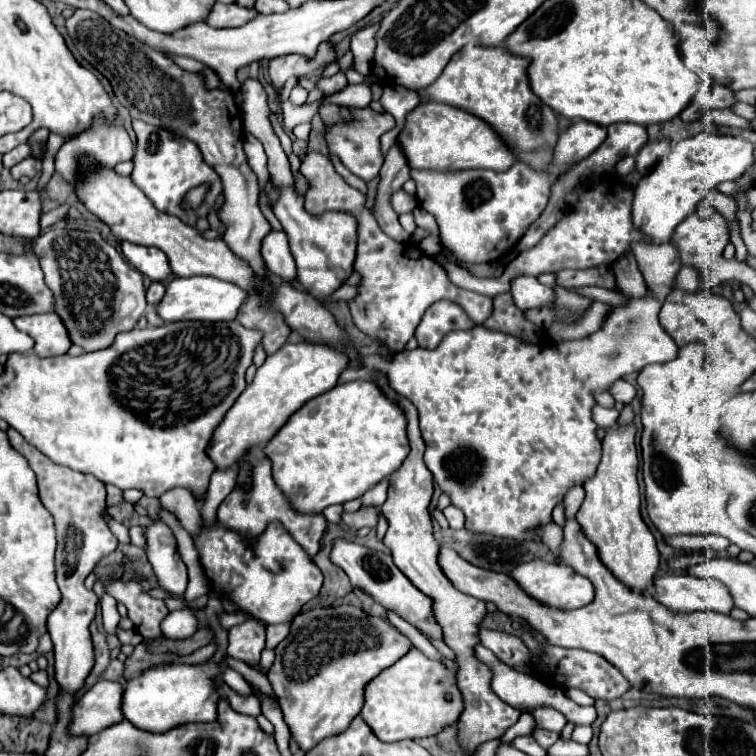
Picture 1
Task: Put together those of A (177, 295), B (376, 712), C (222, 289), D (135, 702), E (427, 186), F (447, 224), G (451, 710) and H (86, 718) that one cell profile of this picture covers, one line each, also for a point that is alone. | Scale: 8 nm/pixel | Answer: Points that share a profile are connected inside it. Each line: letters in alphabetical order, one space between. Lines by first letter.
A C
B G
D
E F
H

